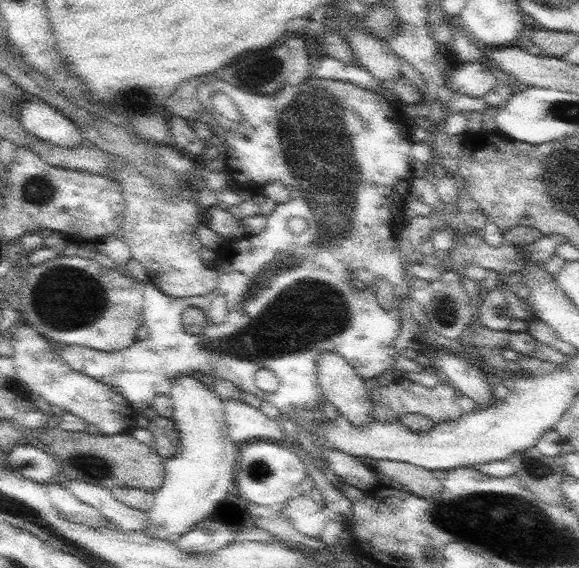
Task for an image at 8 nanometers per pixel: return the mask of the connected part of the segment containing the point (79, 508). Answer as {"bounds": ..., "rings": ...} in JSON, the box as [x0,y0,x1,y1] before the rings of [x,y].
{"bounds":[46,481,111,528],"rings":[[[51,481],[46,483],[46,488],[55,508],[65,519],[93,528],[111,524],[109,519],[97,507],[79,500],[69,487]]]}

